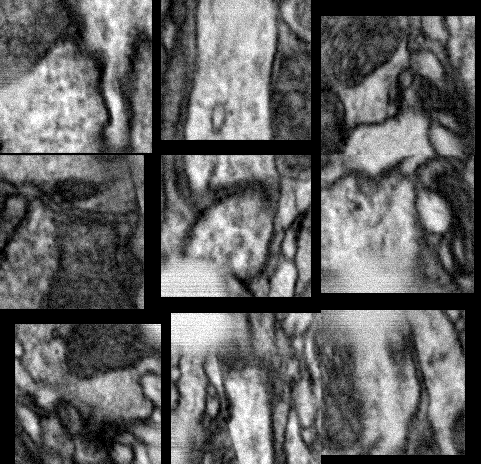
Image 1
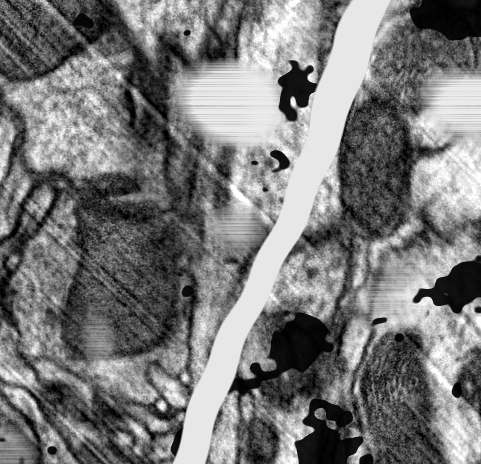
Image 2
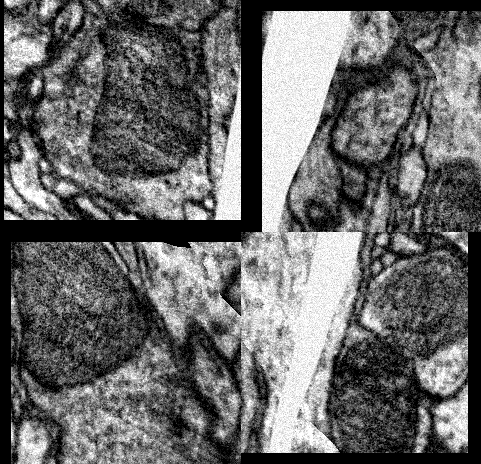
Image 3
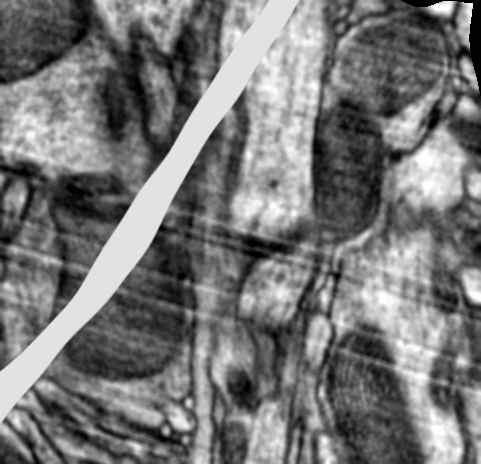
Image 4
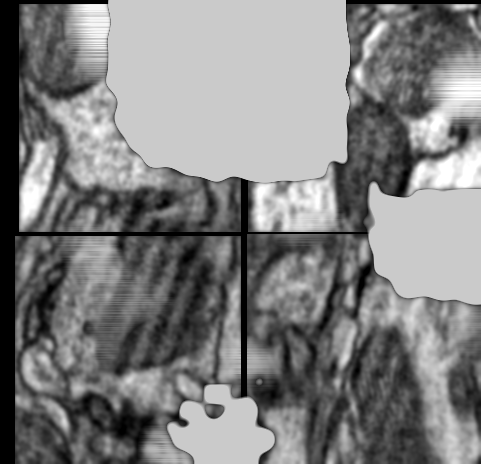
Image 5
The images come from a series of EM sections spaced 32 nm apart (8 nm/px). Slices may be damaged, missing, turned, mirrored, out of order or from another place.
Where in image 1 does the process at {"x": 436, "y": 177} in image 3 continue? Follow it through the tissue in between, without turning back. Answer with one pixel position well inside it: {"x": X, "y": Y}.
{"x": 354, "y": 396}

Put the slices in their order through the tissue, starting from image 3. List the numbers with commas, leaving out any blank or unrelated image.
3, 4, 2, 5, 1

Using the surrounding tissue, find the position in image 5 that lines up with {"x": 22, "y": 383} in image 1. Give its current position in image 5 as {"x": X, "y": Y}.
{"x": 53, "y": 377}

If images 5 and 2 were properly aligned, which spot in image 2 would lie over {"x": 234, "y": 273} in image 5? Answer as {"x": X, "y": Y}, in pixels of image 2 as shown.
{"x": 204, "y": 263}

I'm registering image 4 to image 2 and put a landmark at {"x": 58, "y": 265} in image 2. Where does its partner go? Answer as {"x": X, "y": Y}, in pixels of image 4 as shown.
{"x": 44, "y": 273}

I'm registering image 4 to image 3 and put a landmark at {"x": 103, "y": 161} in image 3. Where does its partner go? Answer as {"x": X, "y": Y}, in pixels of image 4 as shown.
{"x": 83, "y": 358}

